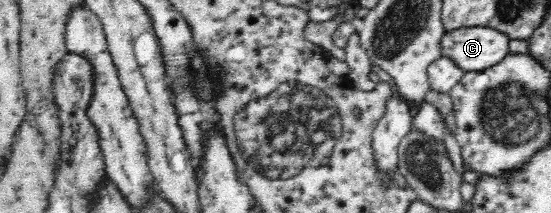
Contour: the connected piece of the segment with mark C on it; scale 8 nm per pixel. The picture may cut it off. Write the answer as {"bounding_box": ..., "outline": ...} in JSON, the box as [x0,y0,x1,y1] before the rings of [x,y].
{"bounding_box":[441,27,509,72],"outline":[[[486,27],[449,30],[442,36],[441,52],[468,72],[485,70],[508,53],[509,37]]]}

